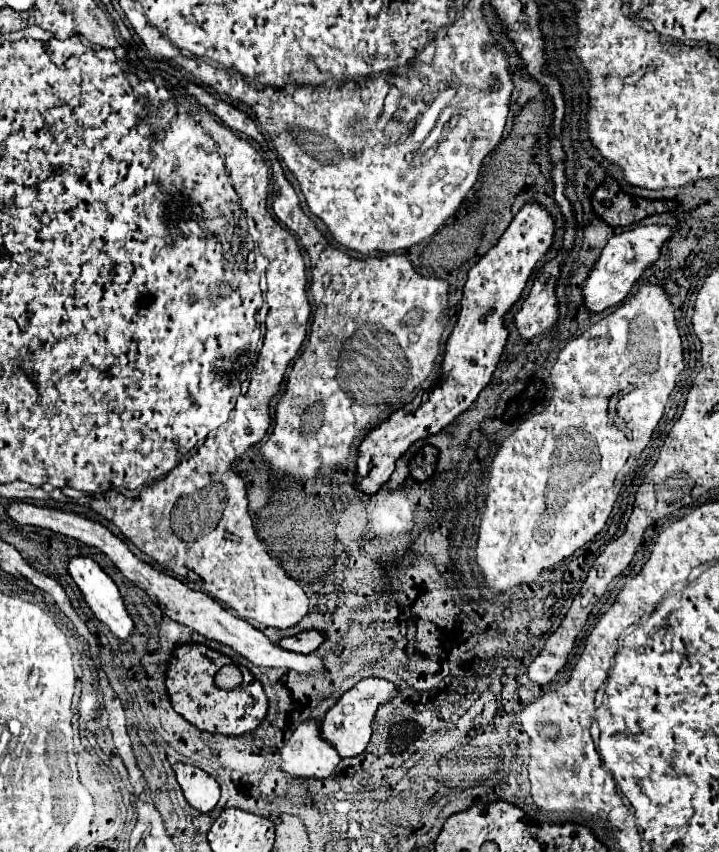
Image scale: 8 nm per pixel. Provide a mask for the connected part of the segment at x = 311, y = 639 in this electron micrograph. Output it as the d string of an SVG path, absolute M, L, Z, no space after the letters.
M310 629L310 631L302 631L302 633L294 635L294 637L284 637L284 639L280 639L276 645L282 647L282 649L286 649L286 651L294 651L294 653L304 653L304 655L308 655L308 653L312 653L314 649L318 649L318 645L320 645L322 641L324 641L324 633Z

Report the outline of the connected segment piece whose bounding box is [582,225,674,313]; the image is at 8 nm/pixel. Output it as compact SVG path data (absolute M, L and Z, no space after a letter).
M638 225L630 231L622 231L620 235L614 235L606 247L602 249L596 265L588 273L584 285L582 285L582 295L584 295L584 307L588 313L602 313L608 307L614 307L626 299L630 293L632 285L638 281L638 277L644 273L644 269L654 263L660 257L662 245L670 239L674 233L672 227L666 225Z

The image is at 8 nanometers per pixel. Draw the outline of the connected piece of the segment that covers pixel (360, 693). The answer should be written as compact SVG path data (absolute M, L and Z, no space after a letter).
M364 679L360 681L354 689L344 693L340 701L326 713L320 725L320 737L326 739L340 757L356 757L364 753L368 741L370 741L370 731L372 731L372 721L374 713L382 703L388 703L396 695L396 689L390 681L384 679Z

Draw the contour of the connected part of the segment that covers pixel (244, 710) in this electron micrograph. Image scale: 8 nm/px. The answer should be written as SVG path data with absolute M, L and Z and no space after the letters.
M184 643L178 645L172 651L172 657L168 661L166 669L166 691L170 697L170 703L178 715L182 715L188 723L196 725L202 731L208 733L224 733L224 735L242 735L246 731L256 729L268 711L268 701L262 691L262 685L248 677L248 669L244 669L244 681L232 689L224 691L214 685L216 671L230 663L228 657L224 657L218 651L208 649L206 645L198 643Z

